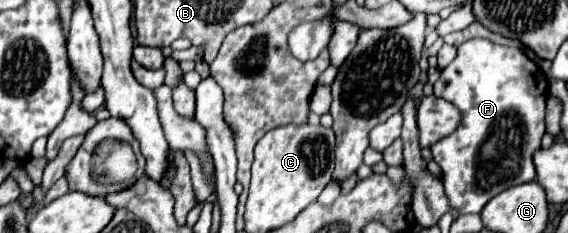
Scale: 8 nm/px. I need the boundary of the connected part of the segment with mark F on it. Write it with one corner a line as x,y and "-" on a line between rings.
471,39
459,47
457,57
441,71
441,77
433,85
433,89
437,97
455,103
457,109
463,113
461,127
453,135
437,141
431,147
435,163
445,173
443,185
453,211
457,211
459,215
480,213
483,205
497,193
513,185
527,183
535,177
531,157
541,147
541,137
546,130
547,77
537,63
527,59
521,49
495,45
489,39

